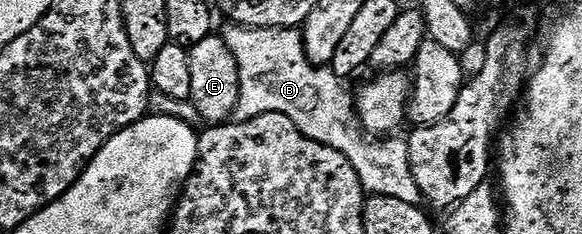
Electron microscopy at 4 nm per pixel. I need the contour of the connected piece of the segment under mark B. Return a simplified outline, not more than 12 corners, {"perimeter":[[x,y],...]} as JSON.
{"perimeter":[[300,30],[219,36],[238,122],[287,117],[351,161],[368,194],[420,206],[408,142],[369,141],[355,99]]}

